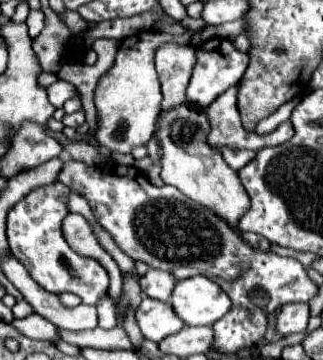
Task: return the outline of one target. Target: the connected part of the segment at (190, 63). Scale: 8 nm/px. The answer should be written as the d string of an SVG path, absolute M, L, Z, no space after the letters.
M166 44L164 48L158 48L156 70L160 76L160 84L164 88L164 102L162 102L164 112L170 112L184 102L184 92L192 76L194 64L196 64L194 46Z

